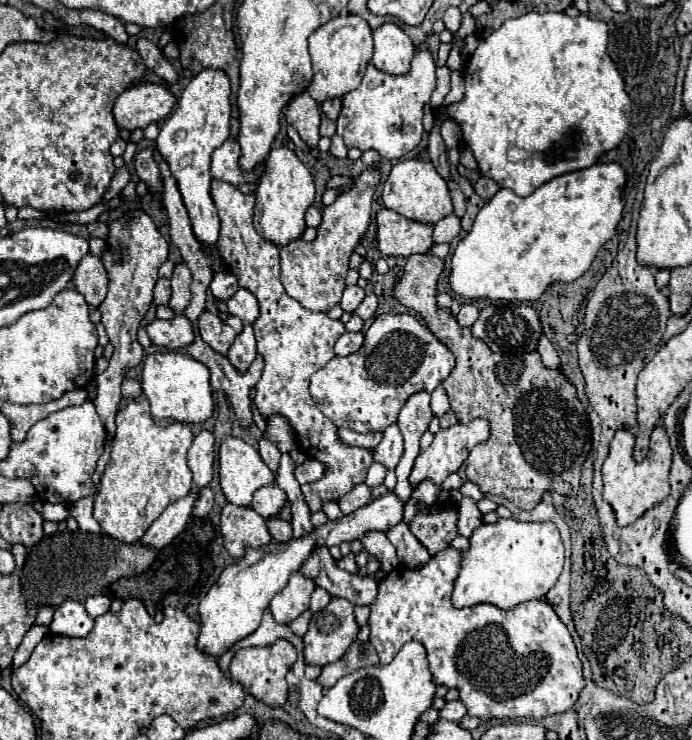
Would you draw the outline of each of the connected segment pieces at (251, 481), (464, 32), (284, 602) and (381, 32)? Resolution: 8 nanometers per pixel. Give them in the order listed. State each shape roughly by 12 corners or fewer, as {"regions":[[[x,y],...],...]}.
{"regions":[[[249,443],[219,447],[219,481],[229,503],[247,507],[275,473]],[[469,11],[463,13],[461,27],[453,35],[452,43],[469,37],[477,31],[475,17]],[[293,573],[269,603],[277,623],[309,609],[315,583]],[[395,23],[373,31],[371,63],[405,75],[415,45]]]}

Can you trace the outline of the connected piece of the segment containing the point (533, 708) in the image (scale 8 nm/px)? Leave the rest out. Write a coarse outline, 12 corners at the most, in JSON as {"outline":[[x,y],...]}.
{"outline":[[461,555],[393,569],[369,641],[407,641],[479,719],[541,719],[585,681],[547,601],[451,605]]}

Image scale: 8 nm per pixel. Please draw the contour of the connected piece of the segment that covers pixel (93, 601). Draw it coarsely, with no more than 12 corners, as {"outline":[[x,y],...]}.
{"outline":[[95,595],[85,601],[93,619],[107,613],[111,599]]}

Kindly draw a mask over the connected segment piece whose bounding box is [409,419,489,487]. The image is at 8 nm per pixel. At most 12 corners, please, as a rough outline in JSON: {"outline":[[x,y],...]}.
{"outline":[[489,421],[441,429],[417,455],[411,487],[441,485],[489,439]]}

